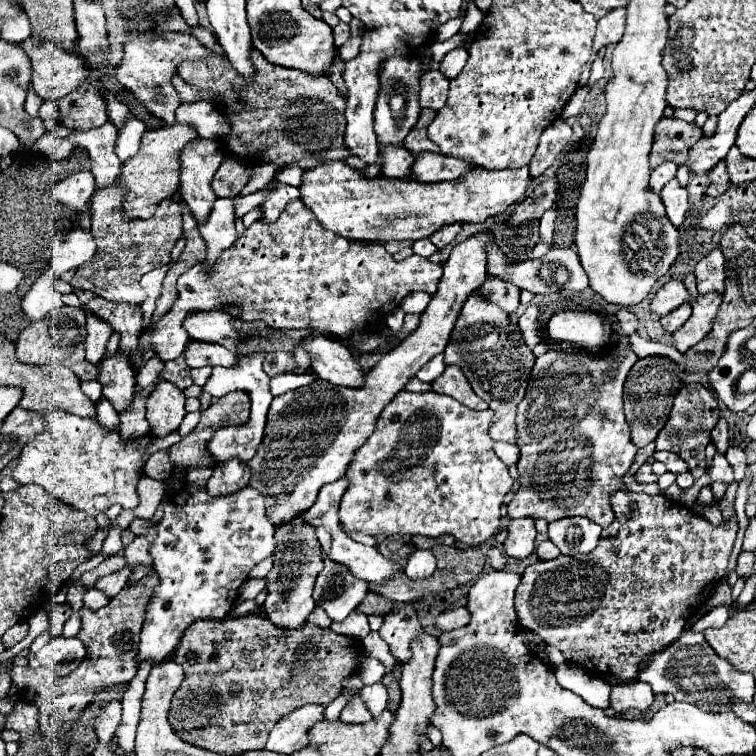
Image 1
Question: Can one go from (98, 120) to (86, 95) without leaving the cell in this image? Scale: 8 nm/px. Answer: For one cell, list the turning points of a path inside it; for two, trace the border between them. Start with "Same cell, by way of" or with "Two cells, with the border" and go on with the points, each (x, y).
Same cell, by way of (95, 108)

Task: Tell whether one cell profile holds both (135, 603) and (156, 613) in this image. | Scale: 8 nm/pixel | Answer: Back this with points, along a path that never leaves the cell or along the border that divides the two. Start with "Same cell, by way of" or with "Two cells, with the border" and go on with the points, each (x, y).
Two cells, with the border (138, 666), (136, 656), (140, 632), (145, 620), (146, 606), (150, 596), (153, 594), (153, 589), (158, 585), (157, 572), (152, 568)

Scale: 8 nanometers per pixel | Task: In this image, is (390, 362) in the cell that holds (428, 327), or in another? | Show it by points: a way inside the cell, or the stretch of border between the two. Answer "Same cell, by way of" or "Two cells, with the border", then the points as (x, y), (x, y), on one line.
Same cell, by way of (416, 353)

